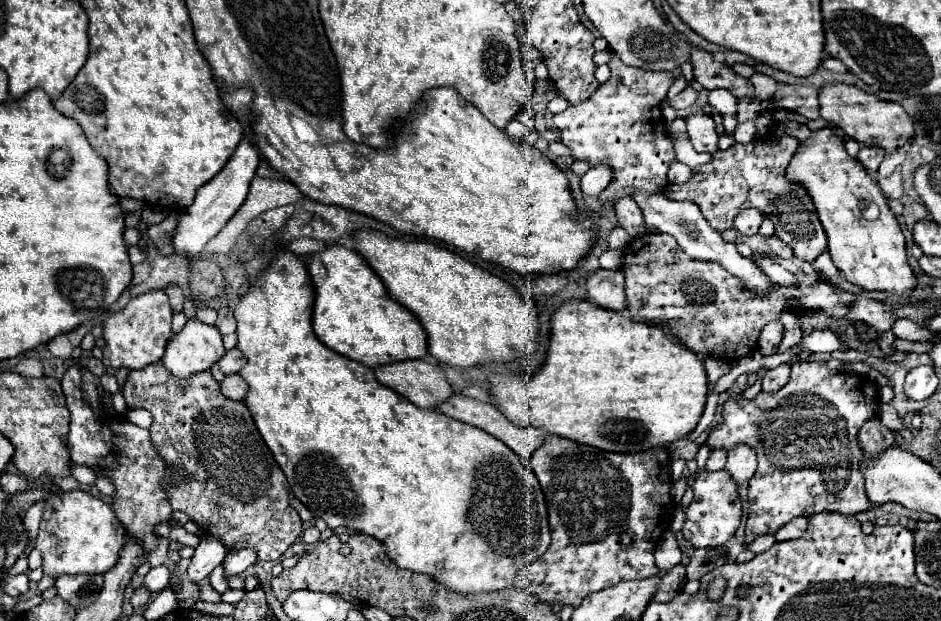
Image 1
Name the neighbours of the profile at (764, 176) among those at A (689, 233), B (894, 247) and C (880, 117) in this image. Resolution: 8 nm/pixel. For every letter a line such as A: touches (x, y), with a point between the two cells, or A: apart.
A: touches (696, 205)
B: touches (803, 185)
C: apart

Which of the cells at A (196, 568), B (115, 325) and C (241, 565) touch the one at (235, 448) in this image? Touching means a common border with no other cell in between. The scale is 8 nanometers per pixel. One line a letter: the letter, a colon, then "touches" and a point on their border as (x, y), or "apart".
A: touches (217, 537)
B: touches (145, 365)
C: touches (247, 547)

